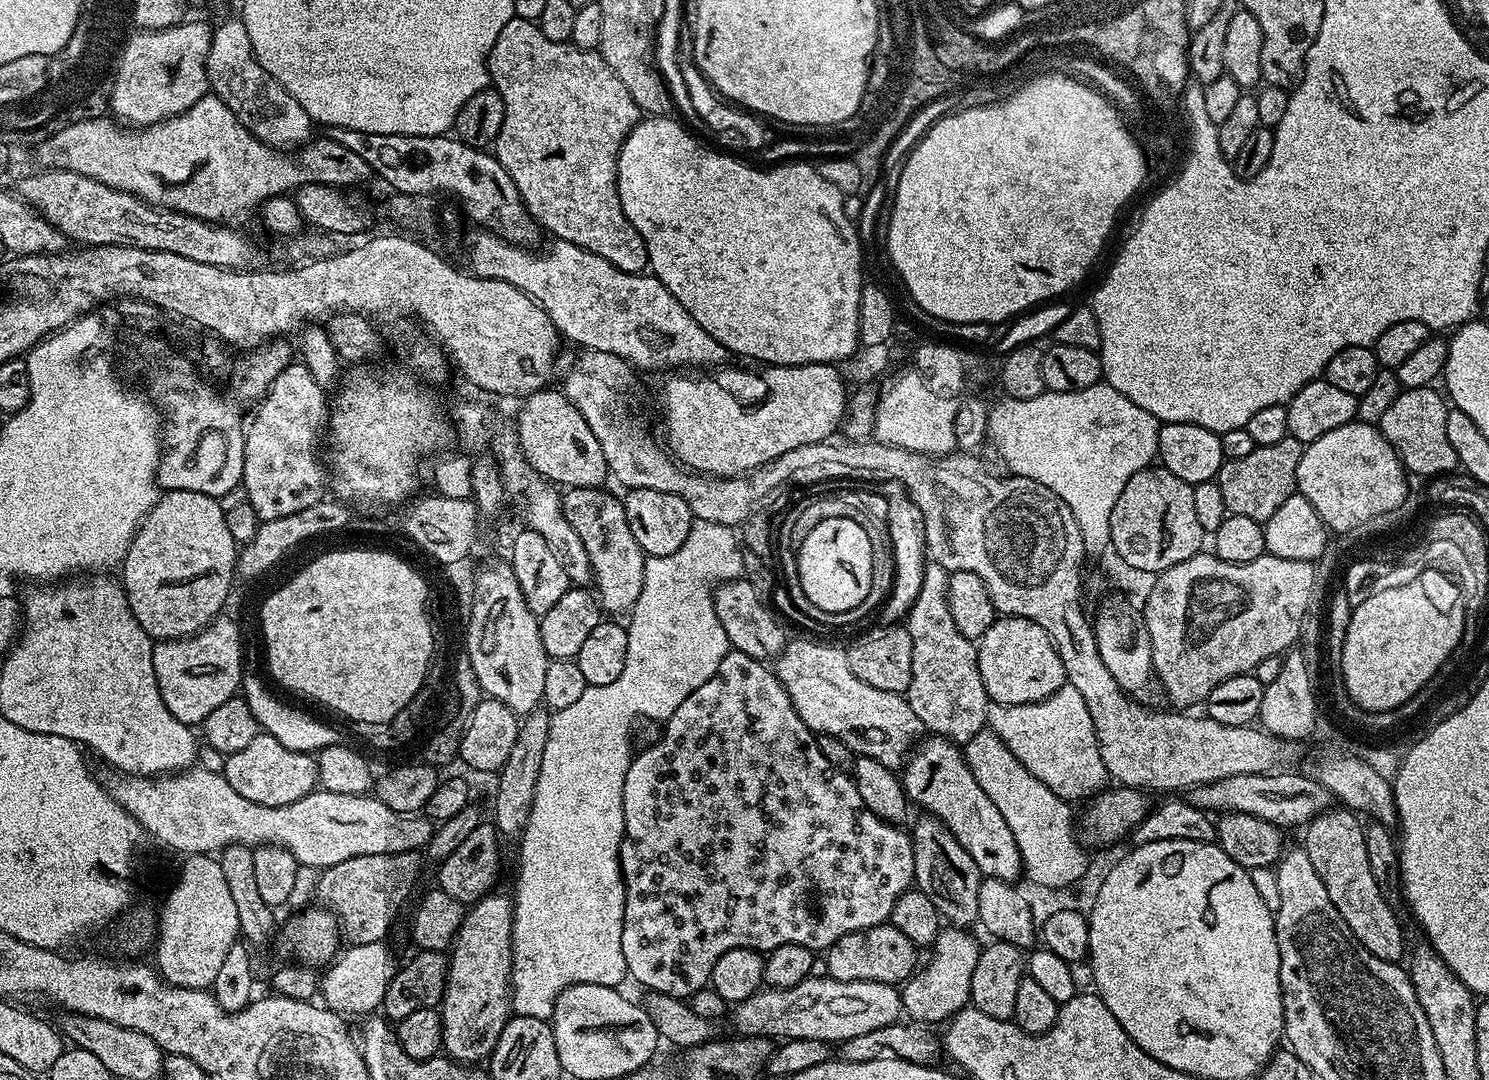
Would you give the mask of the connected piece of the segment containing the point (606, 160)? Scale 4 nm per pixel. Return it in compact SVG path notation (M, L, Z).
M513 16L506 26L502 26L502 34L498 34L498 42L488 55L488 74L491 87L495 88L496 93L502 98L504 103L504 121L502 130L498 130L498 138L494 145L494 155L496 161L514 178L514 186L518 186L520 201L526 206L526 210L532 215L533 220L540 225L545 233L549 232L549 237L557 240L565 240L574 246L582 246L582 250L590 250L590 254L598 254L598 258L606 258L618 270L623 272L644 272L648 268L648 255L642 234L634 230L630 218L622 210L622 202L618 198L616 189L616 167L618 166L618 154L634 126L642 119L640 107L630 98L630 90L622 86L618 74L606 66L606 62L600 56L599 51L591 48L578 48L571 42L550 42L546 34L542 34L539 23L534 20L523 20L520 16Z

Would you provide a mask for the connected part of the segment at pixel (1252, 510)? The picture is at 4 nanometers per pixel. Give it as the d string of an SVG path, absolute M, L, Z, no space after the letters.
M1292 436L1282 438L1282 442L1274 442L1274 446L1256 445L1250 454L1243 458L1225 460L1220 472L1216 475L1216 485L1222 490L1222 499L1225 500L1229 513L1242 518L1254 518L1254 522L1265 524L1296 492L1298 478L1298 462L1302 462L1304 445Z

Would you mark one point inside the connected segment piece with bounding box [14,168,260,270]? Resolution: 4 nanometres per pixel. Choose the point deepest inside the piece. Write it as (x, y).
(88, 212)

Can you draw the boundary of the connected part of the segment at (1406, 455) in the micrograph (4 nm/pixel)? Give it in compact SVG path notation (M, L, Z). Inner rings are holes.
M1432 386L1403 389L1390 403L1390 408L1378 423L1381 434L1388 439L1390 446L1394 446L1398 458L1413 477L1440 478L1448 474L1444 472L1457 471L1458 468L1454 446L1450 446L1450 438L1446 438L1446 418L1450 404L1434 389Z

